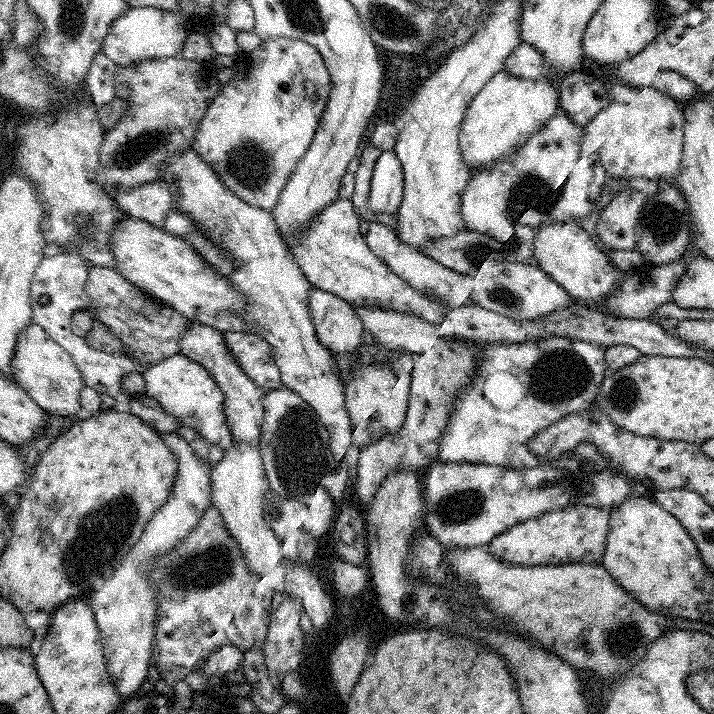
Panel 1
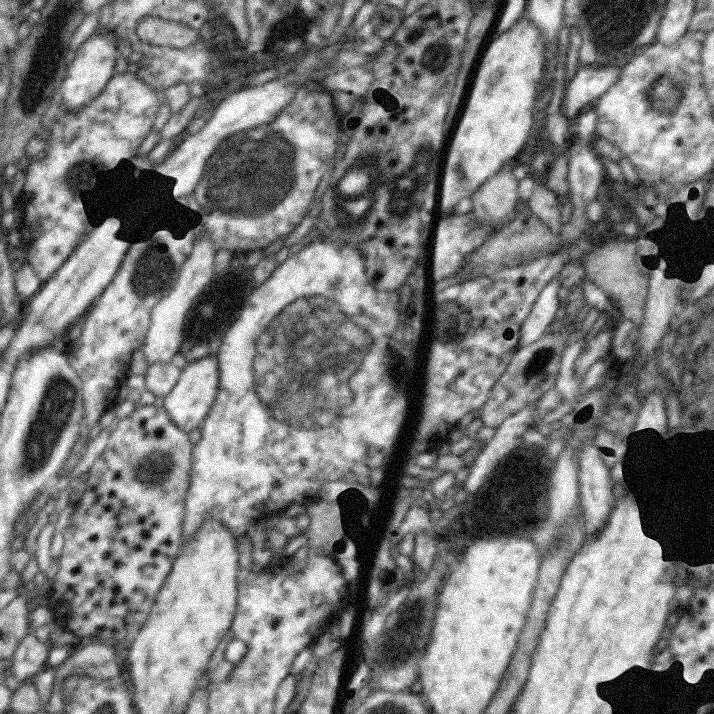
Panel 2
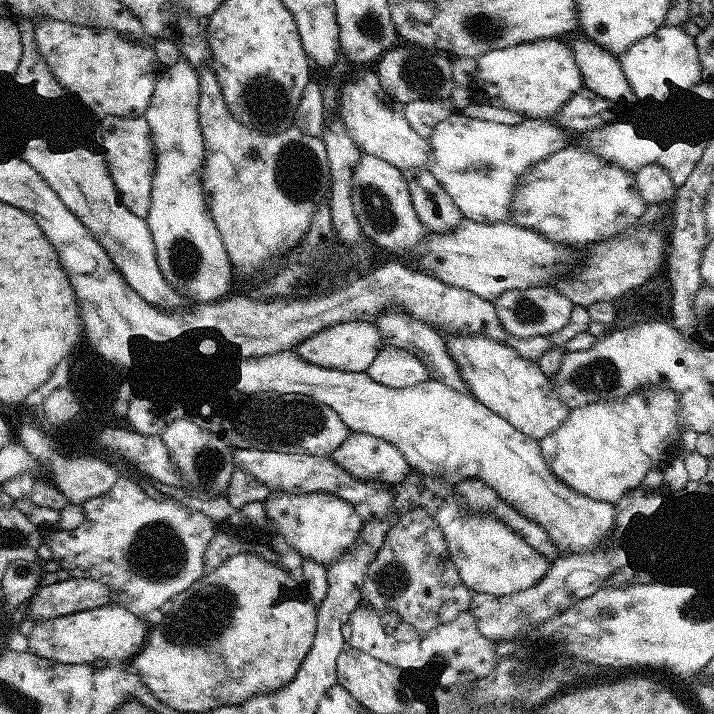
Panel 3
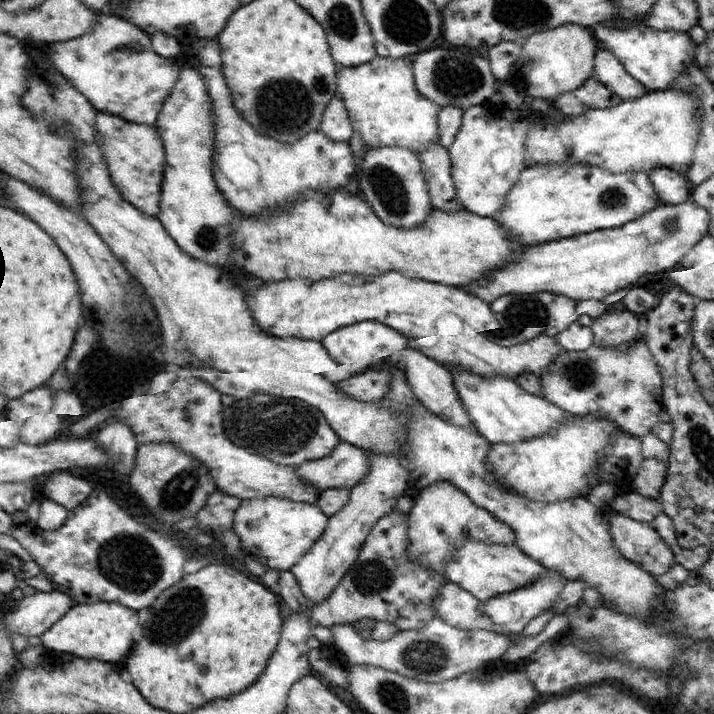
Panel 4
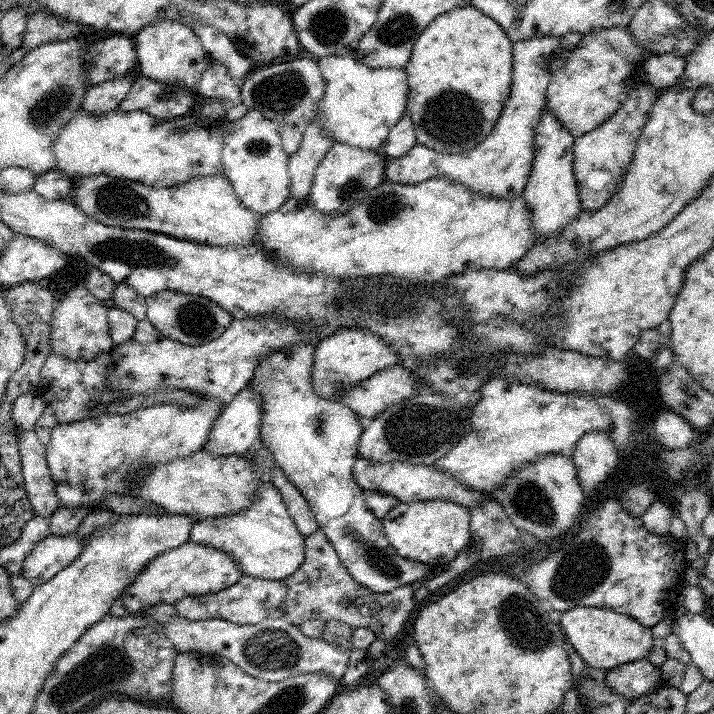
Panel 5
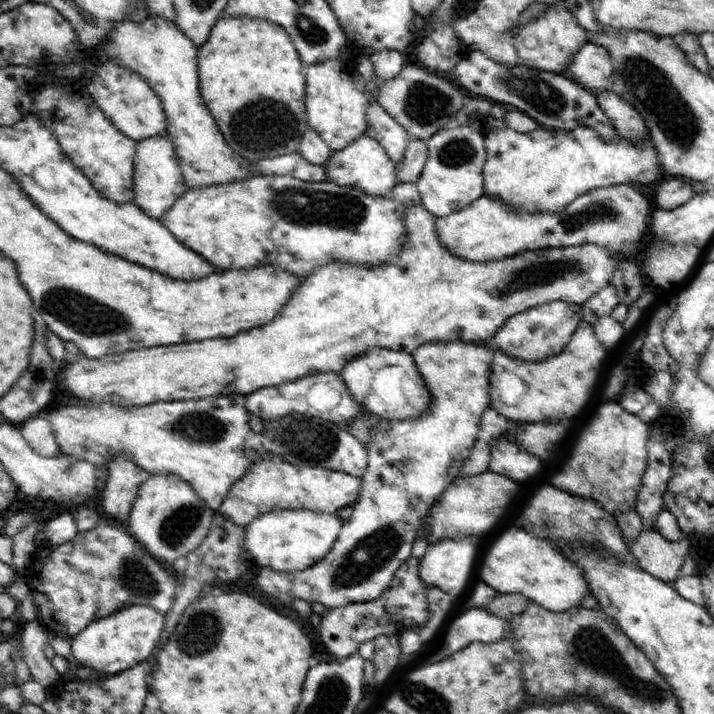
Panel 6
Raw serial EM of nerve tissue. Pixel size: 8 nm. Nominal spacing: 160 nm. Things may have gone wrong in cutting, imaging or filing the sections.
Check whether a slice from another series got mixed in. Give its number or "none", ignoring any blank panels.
2

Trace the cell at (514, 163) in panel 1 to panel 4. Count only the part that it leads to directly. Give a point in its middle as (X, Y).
(487, 154)

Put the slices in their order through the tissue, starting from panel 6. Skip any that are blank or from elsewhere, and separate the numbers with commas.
6, 5, 4, 3, 1

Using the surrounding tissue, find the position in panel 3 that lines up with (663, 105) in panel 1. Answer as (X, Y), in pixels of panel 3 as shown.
(550, 53)

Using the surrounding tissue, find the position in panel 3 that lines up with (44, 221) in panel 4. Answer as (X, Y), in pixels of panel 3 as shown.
(26, 214)

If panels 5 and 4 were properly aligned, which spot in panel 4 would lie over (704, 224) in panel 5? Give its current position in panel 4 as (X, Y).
(22, 214)

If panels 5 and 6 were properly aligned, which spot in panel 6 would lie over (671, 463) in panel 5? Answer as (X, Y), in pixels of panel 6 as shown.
(48, 467)

